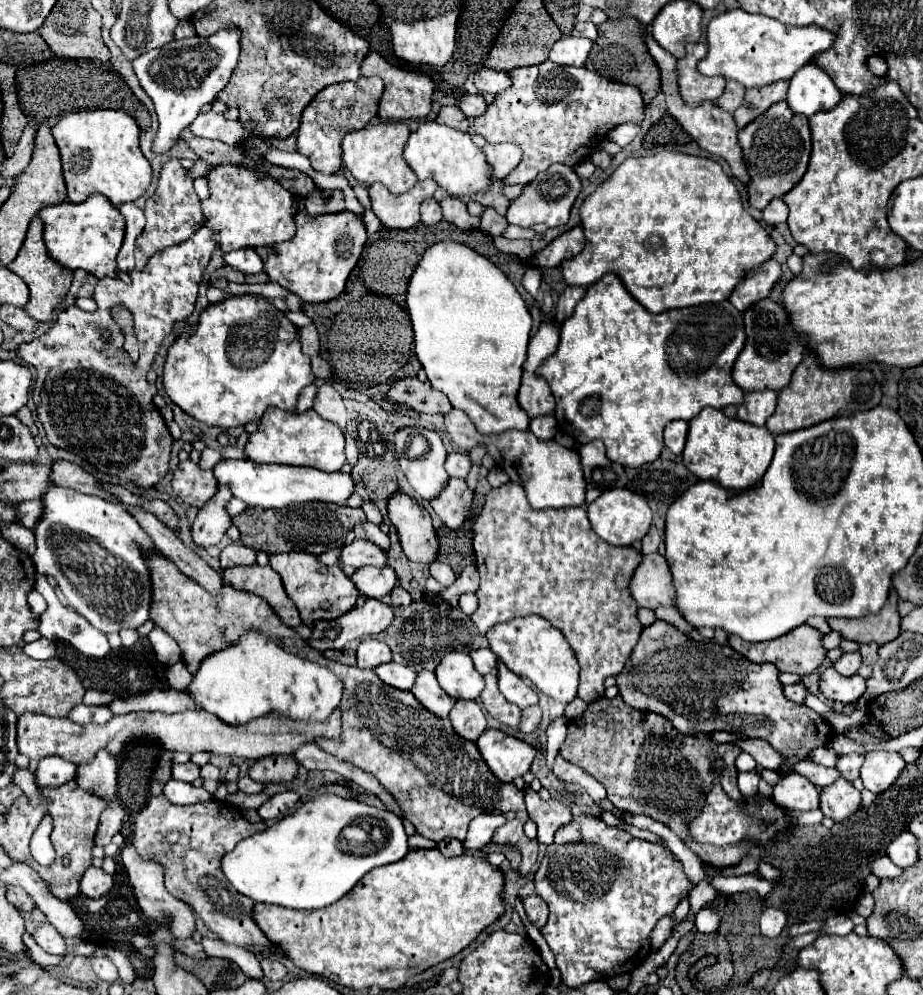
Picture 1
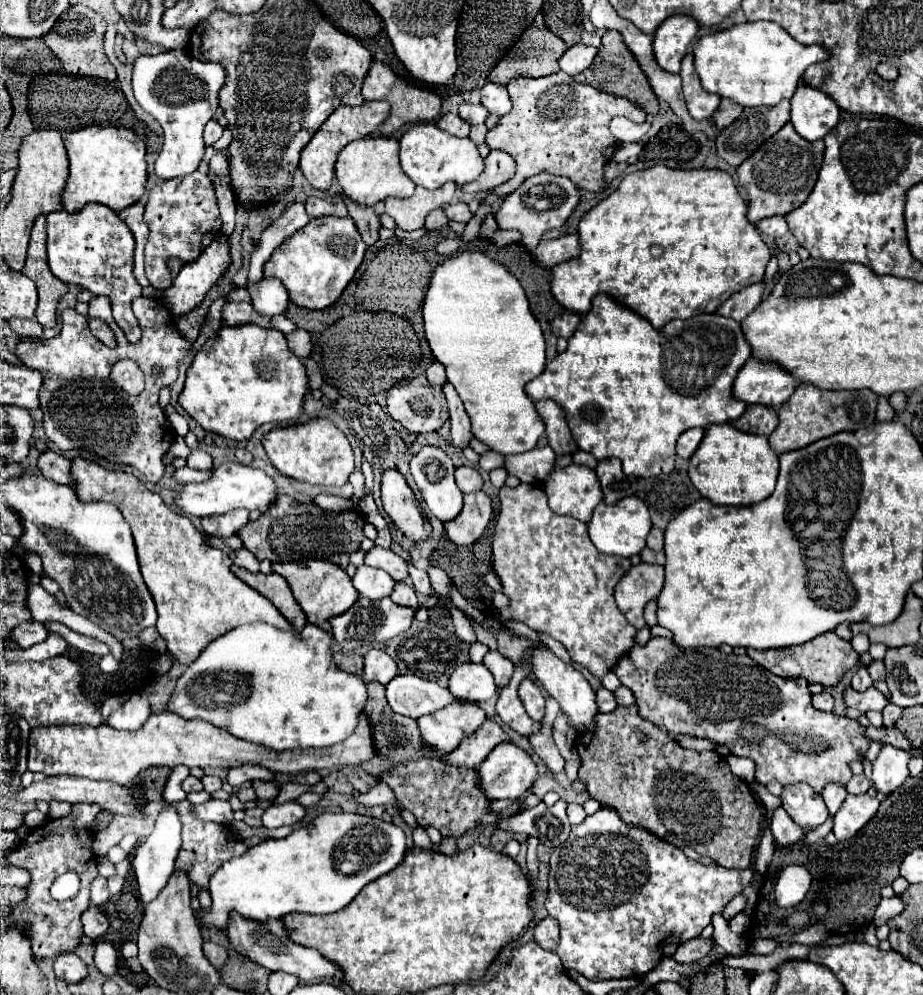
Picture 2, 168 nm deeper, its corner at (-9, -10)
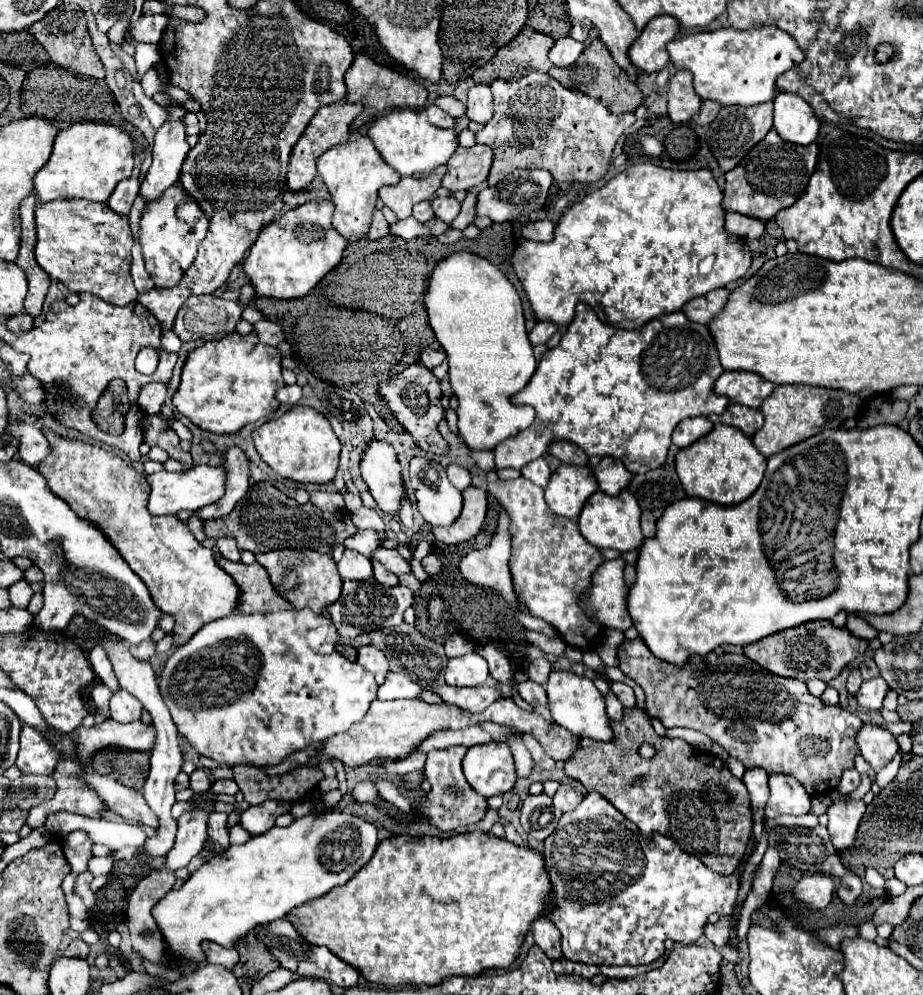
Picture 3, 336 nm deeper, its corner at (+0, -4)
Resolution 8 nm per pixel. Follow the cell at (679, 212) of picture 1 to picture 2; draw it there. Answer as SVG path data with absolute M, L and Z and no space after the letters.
M654 165L650 169L642 169L642 171L634 171L630 175L626 175L618 189L612 191L606 199L602 199L594 209L590 209L580 225L578 225L578 235L580 235L580 245L582 245L582 253L578 259L572 261L564 261L560 265L556 265L552 269L552 293L558 299L560 305L564 305L566 309L574 311L574 313L586 313L588 311L588 303L598 295L598 293L606 293L610 297L614 297L618 303L626 305L628 309L636 311L638 315L642 315L644 319L648 319L656 329L664 327L668 321L672 319L690 319L698 313L714 313L718 309L718 305L722 305L726 301L726 297L732 297L734 293L738 293L742 287L752 285L762 281L766 265L770 261L770 249L768 245L762 241L758 229L746 219L748 213L748 205L746 201L740 197L732 177L728 171L722 169L670 169L666 165Z

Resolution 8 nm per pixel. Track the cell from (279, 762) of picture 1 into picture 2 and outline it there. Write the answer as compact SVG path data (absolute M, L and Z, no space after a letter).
M254 781L254 789L262 801L274 801L278 795L278 785L274 781Z

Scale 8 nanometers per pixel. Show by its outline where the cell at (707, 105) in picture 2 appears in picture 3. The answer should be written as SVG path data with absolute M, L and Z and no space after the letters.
M677 71L671 77L667 89L669 119L673 123L687 123L697 113L699 107L701 107L701 99L697 99L697 93L693 91L689 71Z

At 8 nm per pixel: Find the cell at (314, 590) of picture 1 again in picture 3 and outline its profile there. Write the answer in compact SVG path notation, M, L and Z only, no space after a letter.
M277 549L269 553L257 553L255 557L257 563L267 569L275 591L295 609L309 607L315 613L323 613L341 595L341 575L329 555L321 555L311 549Z

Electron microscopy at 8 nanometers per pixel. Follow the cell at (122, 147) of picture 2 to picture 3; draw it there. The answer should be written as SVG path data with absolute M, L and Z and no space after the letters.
M77 123L63 129L53 143L53 151L45 167L33 179L35 195L41 203L53 199L89 199L107 201L119 179L127 179L133 169L133 141L127 133L113 125Z

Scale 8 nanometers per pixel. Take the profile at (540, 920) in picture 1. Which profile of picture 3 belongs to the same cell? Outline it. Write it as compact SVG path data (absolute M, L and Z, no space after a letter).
M541 917L535 921L533 925L533 937L535 943L543 949L543 953L549 959L561 959L561 933L557 927L553 927L553 923L547 917Z

